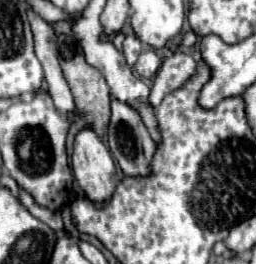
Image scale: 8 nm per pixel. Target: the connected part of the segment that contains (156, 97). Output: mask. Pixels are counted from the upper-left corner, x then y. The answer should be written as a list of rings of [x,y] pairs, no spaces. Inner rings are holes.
[[[173,52],[169,58],[165,58],[153,80],[153,88],[147,98],[147,104],[151,104],[151,108],[157,108],[165,94],[181,88],[183,82],[193,76],[195,68],[197,68],[197,60],[193,56],[183,52]]]

